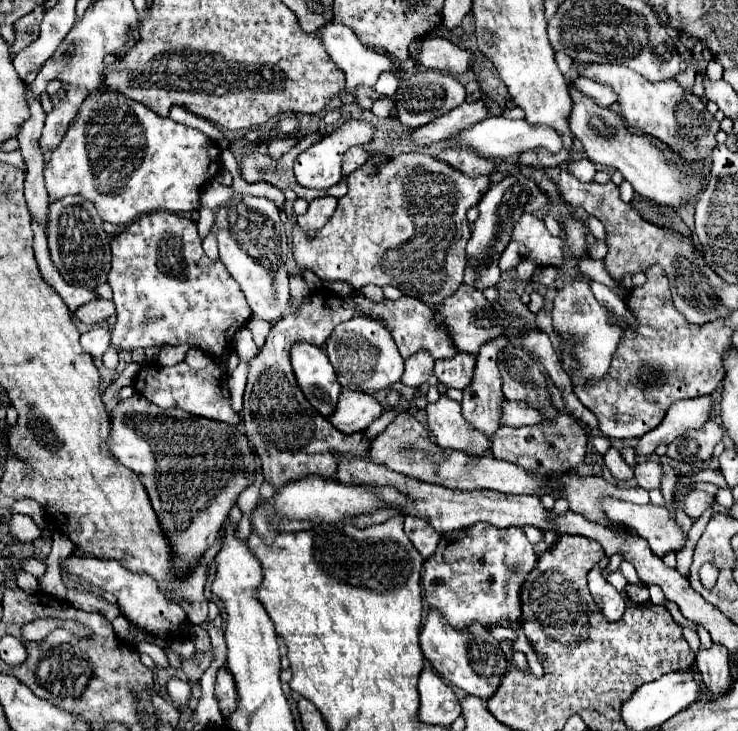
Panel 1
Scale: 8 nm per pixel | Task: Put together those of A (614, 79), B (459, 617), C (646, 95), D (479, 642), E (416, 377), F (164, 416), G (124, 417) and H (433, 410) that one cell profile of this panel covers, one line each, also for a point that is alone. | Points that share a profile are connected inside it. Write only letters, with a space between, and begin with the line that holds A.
A C
B
D
E
F G
H

